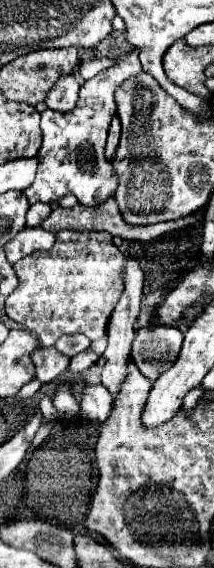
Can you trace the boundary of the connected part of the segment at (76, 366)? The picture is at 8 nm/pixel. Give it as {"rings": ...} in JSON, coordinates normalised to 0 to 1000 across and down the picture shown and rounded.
{"rings":[[[402,613],[393,620],[355,623],[336,634],[327,634],[327,655],[393,655],[402,648],[421,648],[430,641],[449,641],[467,630],[467,623],[449,623],[430,613]]]}

